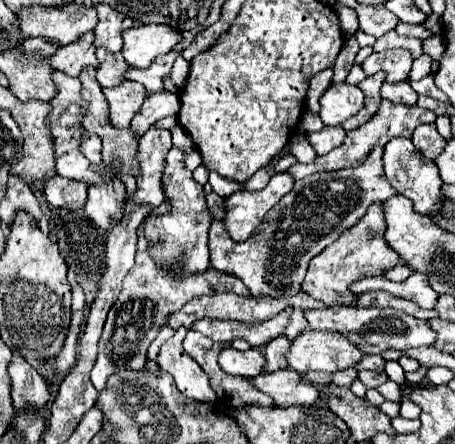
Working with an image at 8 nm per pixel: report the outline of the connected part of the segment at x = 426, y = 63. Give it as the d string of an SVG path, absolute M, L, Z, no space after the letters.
M422 53L418 59L414 59L412 71L410 71L410 81L418 81L430 73L432 73L432 57Z

